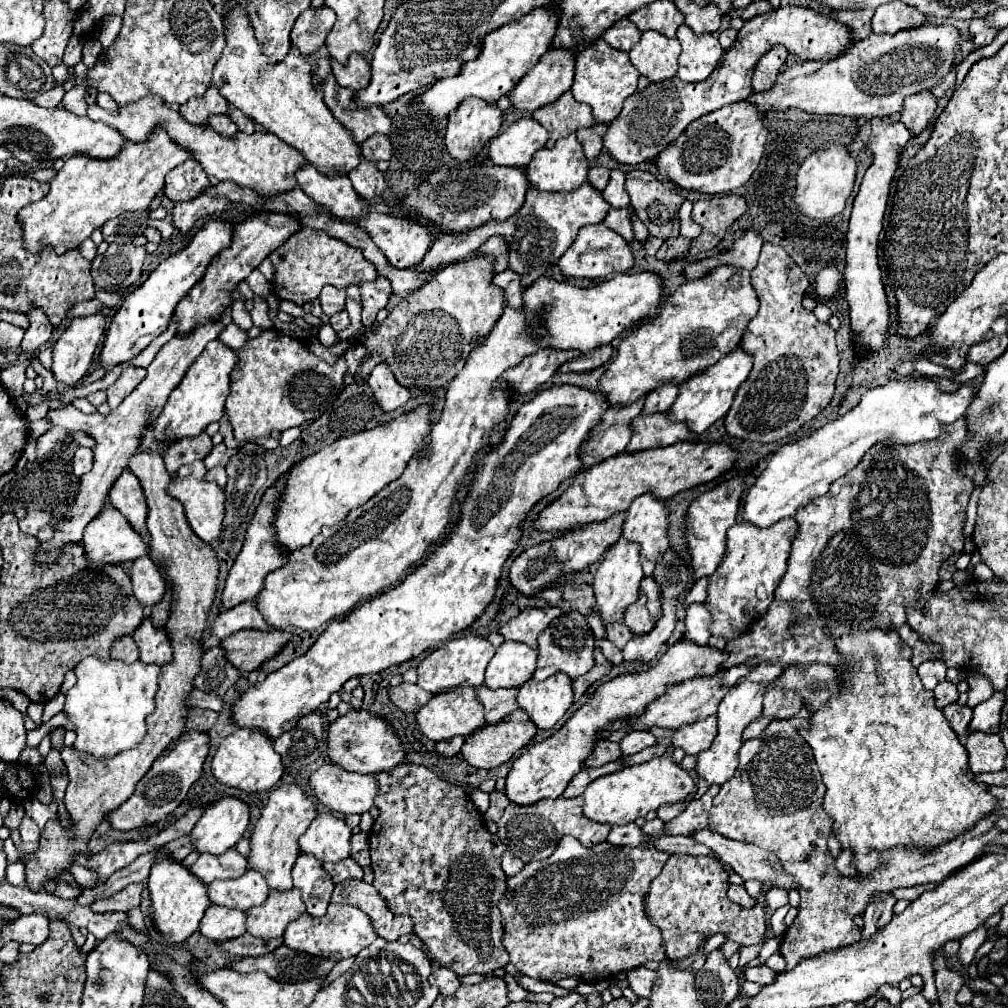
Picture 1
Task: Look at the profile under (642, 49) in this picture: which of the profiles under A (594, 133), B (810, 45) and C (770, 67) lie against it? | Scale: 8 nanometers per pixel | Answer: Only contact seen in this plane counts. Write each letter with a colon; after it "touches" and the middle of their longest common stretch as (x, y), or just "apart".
A: apart
B: touches (663, 80)
C: apart

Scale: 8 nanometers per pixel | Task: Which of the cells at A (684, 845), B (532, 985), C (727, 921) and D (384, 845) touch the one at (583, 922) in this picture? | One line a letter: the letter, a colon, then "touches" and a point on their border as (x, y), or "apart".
A: touches (658, 848)
B: touches (527, 975)
C: touches (647, 915)
D: touches (502, 922)

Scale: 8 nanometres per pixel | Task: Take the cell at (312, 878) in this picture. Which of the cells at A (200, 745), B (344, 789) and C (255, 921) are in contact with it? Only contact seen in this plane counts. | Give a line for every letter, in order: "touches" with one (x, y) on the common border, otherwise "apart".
A: apart
B: apart
C: touches (300, 896)

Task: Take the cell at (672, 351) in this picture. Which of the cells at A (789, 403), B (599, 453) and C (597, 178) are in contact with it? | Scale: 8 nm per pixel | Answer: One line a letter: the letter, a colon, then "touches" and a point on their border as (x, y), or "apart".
A: touches (758, 306)
B: touches (628, 402)
C: apart

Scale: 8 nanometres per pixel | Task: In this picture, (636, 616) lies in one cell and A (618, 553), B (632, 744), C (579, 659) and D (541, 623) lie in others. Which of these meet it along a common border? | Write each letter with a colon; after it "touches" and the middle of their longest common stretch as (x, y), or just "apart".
A: touches (627, 607)
B: apart
C: apart
D: apart

